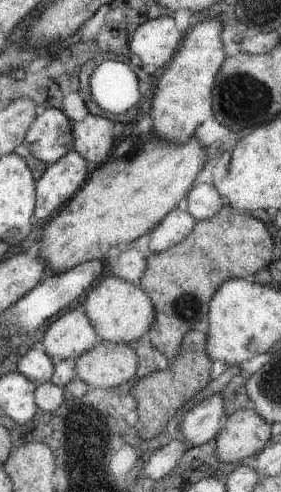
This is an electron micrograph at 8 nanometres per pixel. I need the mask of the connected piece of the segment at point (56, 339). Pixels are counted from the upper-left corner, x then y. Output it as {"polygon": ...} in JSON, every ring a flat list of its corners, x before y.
{"polygon":[[80,307,69,308,65,313,61,313,59,317,55,316,55,319,51,319,40,342,41,350,54,363,50,382,57,387,63,387,68,381,71,381,74,378,74,359,77,359,85,351,89,351,98,341,93,326]]}

